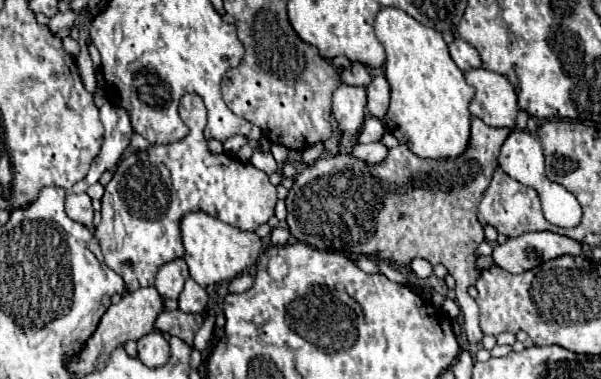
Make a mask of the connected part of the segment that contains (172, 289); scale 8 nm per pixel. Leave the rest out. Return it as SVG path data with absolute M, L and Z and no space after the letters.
M176 258L176 260L164 264L158 270L154 288L158 290L158 294L162 298L178 298L180 292L182 292L184 282L186 282L186 278L190 278L188 266L186 266L186 262L182 258Z

